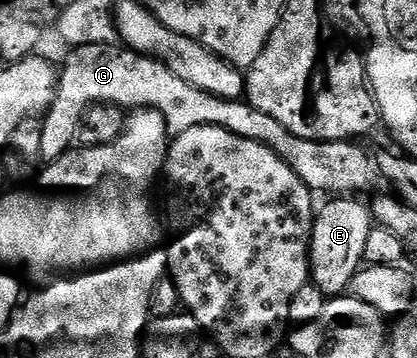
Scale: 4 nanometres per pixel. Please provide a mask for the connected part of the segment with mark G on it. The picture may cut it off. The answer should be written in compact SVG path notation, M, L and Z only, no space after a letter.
M96 43L75 47L71 51L65 66L59 67L60 83L56 89L54 100L50 108L43 115L40 127L42 128L42 159L45 163L55 162L63 154L73 149L76 142L76 133L80 130L80 121L85 112L91 106L99 102L112 102L116 106L125 108L139 108L141 110L157 110L166 120L169 135L175 136L186 132L189 128L199 126L217 126L234 132L234 136L242 136L246 140L261 142L266 148L270 148L294 172L307 184L313 192L325 190L328 196L352 196L356 190L372 190L376 185L381 185L382 177L380 166L375 157L360 147L355 141L347 142L319 142L318 140L306 140L302 136L294 136L290 128L278 124L274 116L266 116L266 112L258 112L247 100L238 98L219 98L210 92L204 92L202 88L194 88L194 84L186 84L186 80L174 76L170 68L166 68L164 62L157 58L150 58L146 54L139 54L136 50L130 50L127 46L117 43Z

